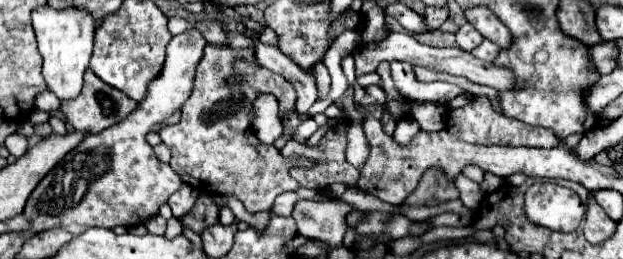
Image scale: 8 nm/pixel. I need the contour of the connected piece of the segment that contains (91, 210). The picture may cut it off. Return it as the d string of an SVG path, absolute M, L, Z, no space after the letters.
M187 30L173 36L167 46L163 72L151 82L145 100L139 104L123 124L115 124L99 134L85 136L31 192L25 214L37 232L51 228L65 228L73 236L89 228L115 228L145 224L159 212L159 206L169 200L183 184L177 172L163 164L153 154L145 136L153 124L163 122L191 96L197 64L203 58L205 38L197 30Z

